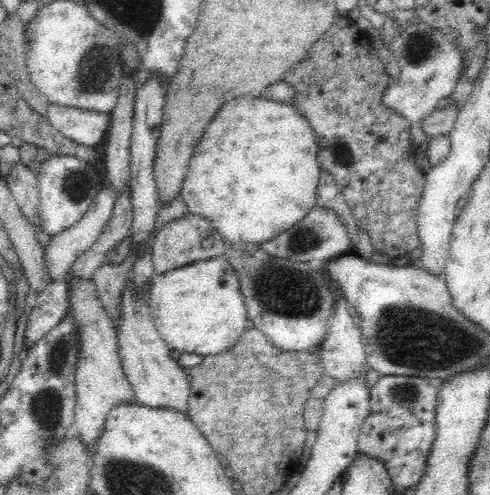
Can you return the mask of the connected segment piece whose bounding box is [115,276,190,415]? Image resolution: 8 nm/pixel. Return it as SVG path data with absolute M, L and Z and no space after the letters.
M128 280L125 282L121 292L122 304L120 304L120 318L118 318L118 324L116 324L116 337L118 337L118 351L122 369L128 383L130 383L132 390L134 391L134 400L138 403L150 407L172 407L182 413L187 414L188 410L188 395L189 395L189 383L186 374L184 374L184 368L179 366L179 362L171 355L172 349L168 347L168 344L162 339L157 326L155 318L151 312L151 289L153 281L150 281L144 289L136 291L134 287L134 281Z

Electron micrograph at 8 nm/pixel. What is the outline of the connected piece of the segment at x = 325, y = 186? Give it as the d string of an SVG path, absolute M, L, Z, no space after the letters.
M322 171L320 173L317 194L318 203L321 206L330 207L336 211L336 215L342 219L344 227L348 227L348 234L350 235L350 241L352 241L352 251L355 253L357 251L358 223L351 208L347 205L340 187L336 184L334 175L329 171Z

